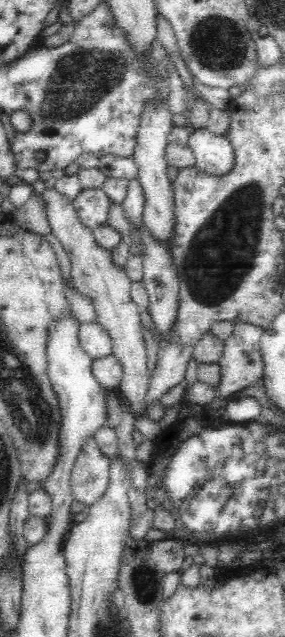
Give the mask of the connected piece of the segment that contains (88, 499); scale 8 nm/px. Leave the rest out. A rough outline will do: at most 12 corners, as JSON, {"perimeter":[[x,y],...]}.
{"perimeter":[[94,436],[70,475],[76,501],[92,507],[110,482],[110,457]]}

